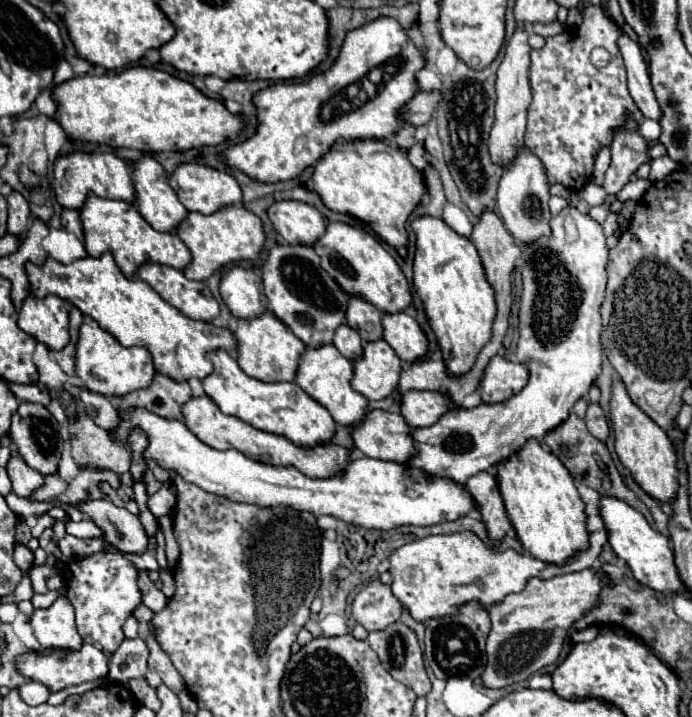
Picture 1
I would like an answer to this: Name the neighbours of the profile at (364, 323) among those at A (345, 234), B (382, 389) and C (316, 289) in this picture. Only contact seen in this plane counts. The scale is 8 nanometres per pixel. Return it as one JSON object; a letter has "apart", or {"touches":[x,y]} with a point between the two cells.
{"A":{"touches":[369,303]},"B":{"touches":[373,341]},"C":{"touches":[346,309]}}

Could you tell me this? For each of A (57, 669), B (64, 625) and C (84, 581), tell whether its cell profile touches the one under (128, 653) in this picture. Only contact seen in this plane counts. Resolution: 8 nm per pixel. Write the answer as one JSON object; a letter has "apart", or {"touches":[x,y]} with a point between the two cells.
{"A":{"touches":[108,667]},"B":"apart","C":{"touches":[117,648]}}

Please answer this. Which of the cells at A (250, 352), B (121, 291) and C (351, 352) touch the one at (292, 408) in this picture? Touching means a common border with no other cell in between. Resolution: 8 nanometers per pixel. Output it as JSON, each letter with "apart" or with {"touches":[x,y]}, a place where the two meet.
{"A":{"touches":[255,377]},"B":{"touches":[211,362]},"C":"apart"}

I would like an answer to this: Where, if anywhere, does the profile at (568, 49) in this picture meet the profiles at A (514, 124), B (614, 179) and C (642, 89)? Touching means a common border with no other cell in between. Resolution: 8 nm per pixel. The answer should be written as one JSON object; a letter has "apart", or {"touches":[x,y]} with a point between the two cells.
{"A":{"touches":[531,95]},"B":{"touches":[615,128]},"C":{"touches":[625,70]}}

